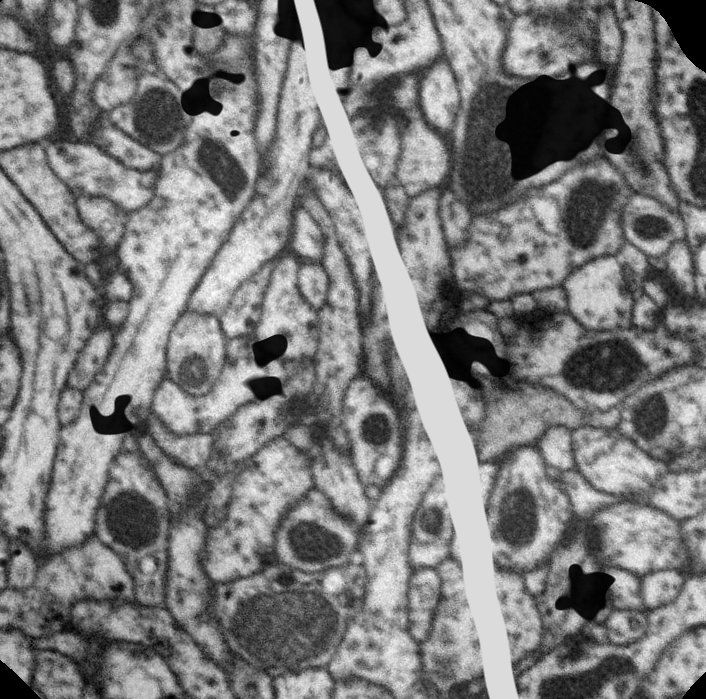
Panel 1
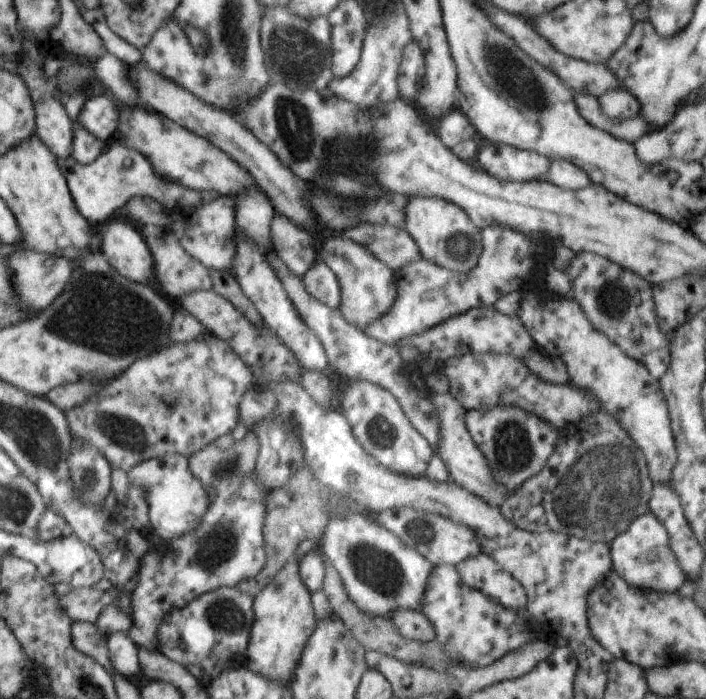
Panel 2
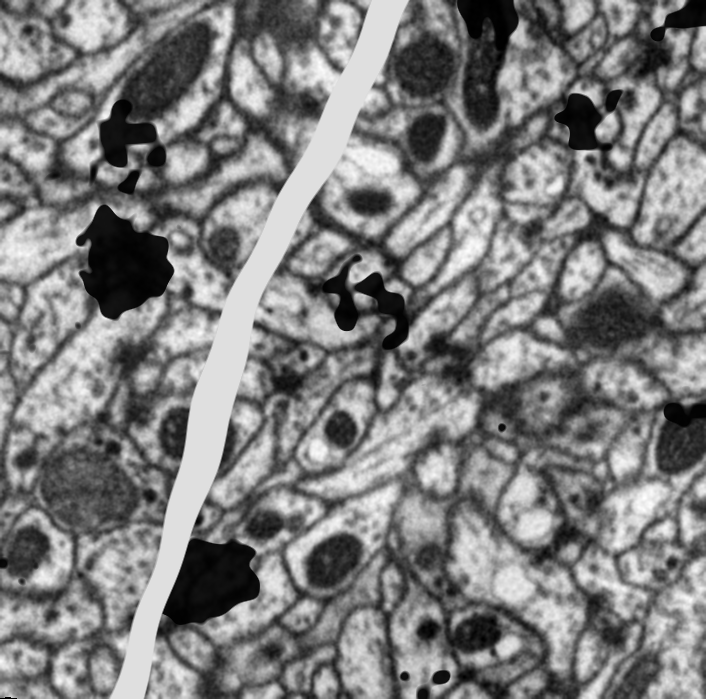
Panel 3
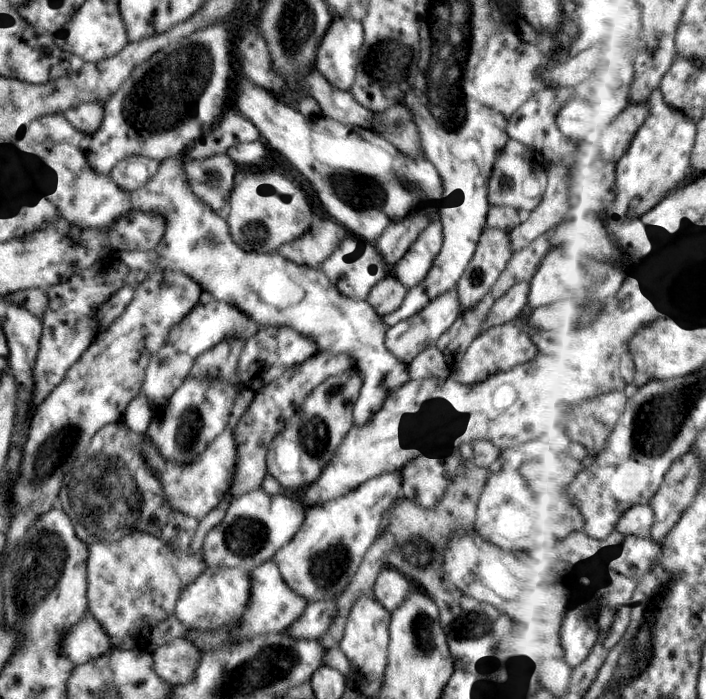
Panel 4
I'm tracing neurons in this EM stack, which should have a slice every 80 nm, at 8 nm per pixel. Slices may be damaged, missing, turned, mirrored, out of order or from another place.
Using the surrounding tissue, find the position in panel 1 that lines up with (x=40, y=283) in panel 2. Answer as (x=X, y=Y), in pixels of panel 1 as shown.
(x=517, y=64)

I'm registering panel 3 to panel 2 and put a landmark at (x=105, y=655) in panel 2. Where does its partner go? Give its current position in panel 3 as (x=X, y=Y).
(x=614, y=660)

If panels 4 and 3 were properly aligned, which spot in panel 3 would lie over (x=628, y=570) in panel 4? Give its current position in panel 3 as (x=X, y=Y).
(x=641, y=583)

